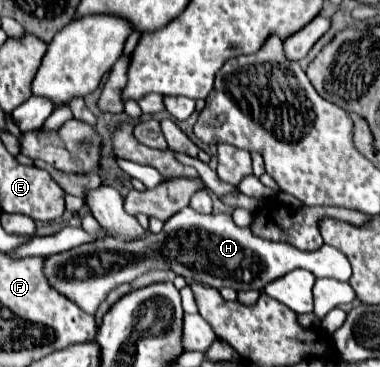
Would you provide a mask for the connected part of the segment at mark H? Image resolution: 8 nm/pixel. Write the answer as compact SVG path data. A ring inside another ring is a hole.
M184 208L164 222L160 234L152 234L144 240L124 242L120 238L100 240L94 244L82 244L70 252L60 252L44 260L44 276L48 284L82 308L88 314L94 314L98 304L106 294L118 284L132 282L136 276L152 270L174 270L178 276L184 276L188 282L200 282L214 288L230 284L236 292L240 290L262 290L268 282L292 272L294 268L306 268L316 278L336 278L350 280L350 262L342 252L330 246L322 246L316 252L302 252L286 242L270 242L254 236L250 228L240 228L232 222L228 214L198 214L192 208Z

